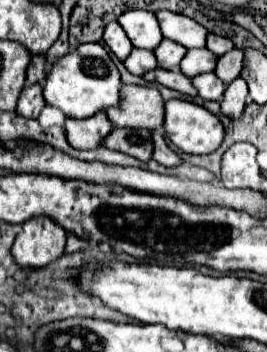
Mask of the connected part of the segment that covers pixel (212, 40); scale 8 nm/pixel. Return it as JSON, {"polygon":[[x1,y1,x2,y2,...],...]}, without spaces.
{"polygon":[[209,33,209,35,207,35,207,49,221,57,221,55,225,55,227,51,235,49,235,45,233,45,233,41,229,41,229,39,225,39,225,37,219,37,219,35]]}

